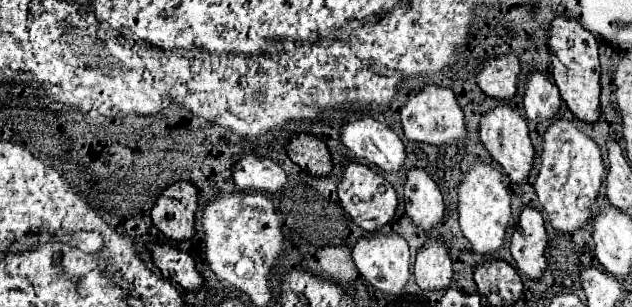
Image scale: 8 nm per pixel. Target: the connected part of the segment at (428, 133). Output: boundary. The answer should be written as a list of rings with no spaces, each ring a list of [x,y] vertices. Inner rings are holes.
[[[428,83],[420,87],[420,91],[406,101],[406,105],[400,109],[400,121],[404,135],[410,141],[422,141],[430,145],[444,145],[444,143],[458,143],[466,137],[466,127],[464,127],[464,113],[456,103],[456,97],[450,89]]]

